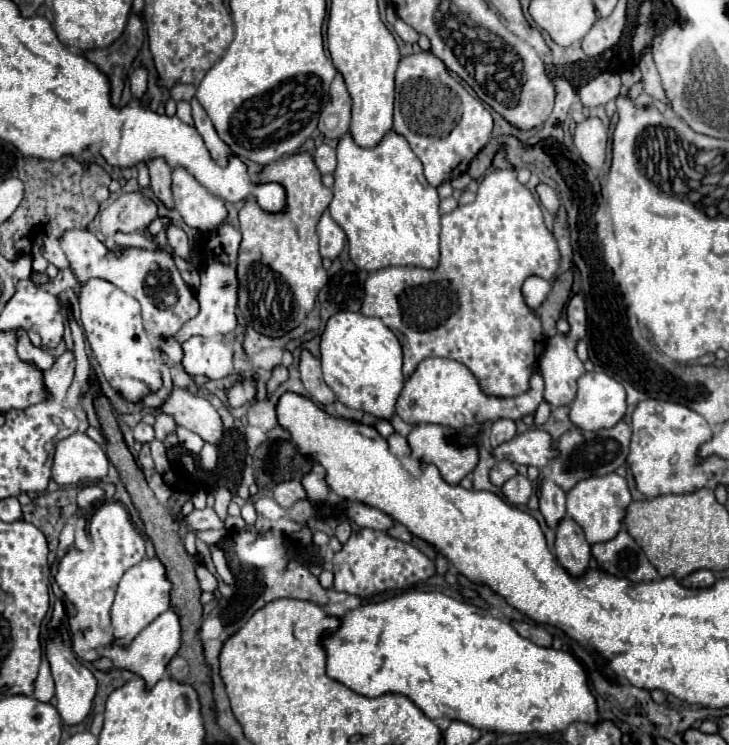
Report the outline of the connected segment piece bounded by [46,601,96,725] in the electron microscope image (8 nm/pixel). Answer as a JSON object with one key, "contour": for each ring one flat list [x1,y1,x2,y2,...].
{"contour":[[56,601,50,625,52,627,60,627,60,637,48,641,46,655,48,655,52,677,54,677,54,683,56,683,56,709,58,709,58,713,60,713,60,717,62,717,62,721,66,725,78,725,78,723,82,723,88,717,88,713,92,709,92,701,94,701,94,695,96,695,96,677,92,675,92,671,84,663,80,663,74,657,72,645,68,641,66,627,62,625,64,615,66,613,64,613,64,607,62,607,62,601]]}

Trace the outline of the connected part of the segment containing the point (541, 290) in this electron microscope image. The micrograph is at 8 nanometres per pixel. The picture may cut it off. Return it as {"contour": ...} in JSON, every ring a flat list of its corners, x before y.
{"contour":[[528,277,522,285,522,293,530,309,536,309,544,301,548,291,550,291,550,283,544,281,542,277]]}

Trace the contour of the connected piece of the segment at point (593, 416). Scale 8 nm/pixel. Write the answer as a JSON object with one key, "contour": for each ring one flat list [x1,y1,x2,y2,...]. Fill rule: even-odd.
{"contour":[[584,373,578,379,578,393,576,399,570,405,570,421,584,429,584,431,600,431,600,429,612,429,626,413,626,391,624,387,606,373]]}

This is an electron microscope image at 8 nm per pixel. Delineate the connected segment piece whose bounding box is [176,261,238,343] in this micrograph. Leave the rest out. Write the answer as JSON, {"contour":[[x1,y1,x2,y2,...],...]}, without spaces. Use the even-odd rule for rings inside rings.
{"contour":[[210,261,202,271,200,271,200,287,196,297,200,299,200,313,190,319,178,333,176,339,180,343,184,343,186,339,190,339,192,335,226,335,230,331,236,329,238,325,238,317,236,317,236,309,238,309,238,277,236,277,236,265,224,265,222,261]]}

